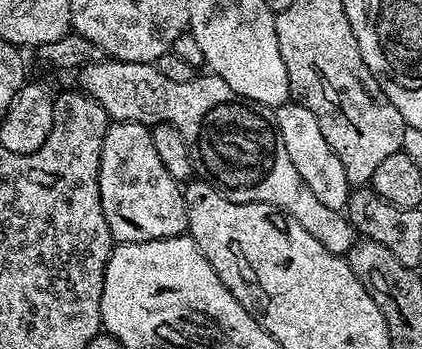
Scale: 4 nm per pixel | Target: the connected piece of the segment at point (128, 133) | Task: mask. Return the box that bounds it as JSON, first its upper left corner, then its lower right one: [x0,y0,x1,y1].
[99,120,187,244]

